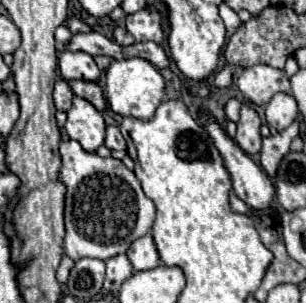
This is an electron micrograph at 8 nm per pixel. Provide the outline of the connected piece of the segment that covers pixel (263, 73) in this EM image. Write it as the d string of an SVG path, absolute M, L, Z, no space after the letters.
M259 63L259 65L247 67L241 73L237 87L249 101L269 103L269 99L275 93L279 93L279 91L289 93L289 77L285 75L283 69L275 69L271 65Z

